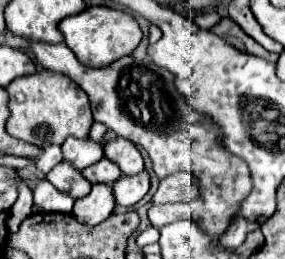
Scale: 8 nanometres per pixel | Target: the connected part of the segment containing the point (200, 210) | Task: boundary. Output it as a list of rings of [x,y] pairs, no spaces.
[[[31,42],[31,48],[45,70],[65,74],[89,94],[95,122],[105,124],[117,136],[123,136],[125,140],[131,140],[147,150],[159,180],[179,170],[193,172],[199,178],[201,196],[191,202],[195,210],[191,220],[211,238],[225,232],[229,218],[249,194],[249,166],[245,160],[225,152],[225,148],[217,144],[219,128],[207,116],[193,112],[185,100],[181,100],[181,94],[173,84],[173,76],[165,72],[165,68],[157,68],[147,60],[135,60],[133,56],[125,56],[105,68],[87,68],[63,42]]]

